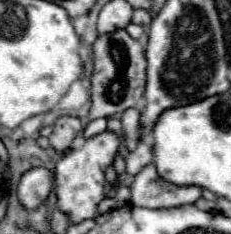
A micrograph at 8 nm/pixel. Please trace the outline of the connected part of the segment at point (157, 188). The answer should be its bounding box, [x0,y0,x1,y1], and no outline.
[131,163,201,209]

